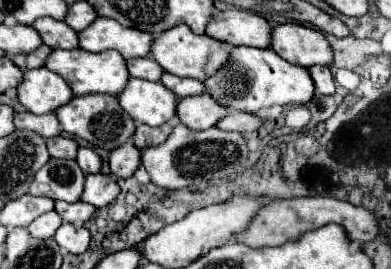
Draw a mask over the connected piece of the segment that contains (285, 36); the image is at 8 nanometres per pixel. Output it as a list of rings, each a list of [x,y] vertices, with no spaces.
[[[296,22],[276,26],[272,30],[270,48],[286,62],[292,62],[304,68],[310,68],[316,64],[326,66],[332,62],[332,48],[324,38],[324,34]]]

